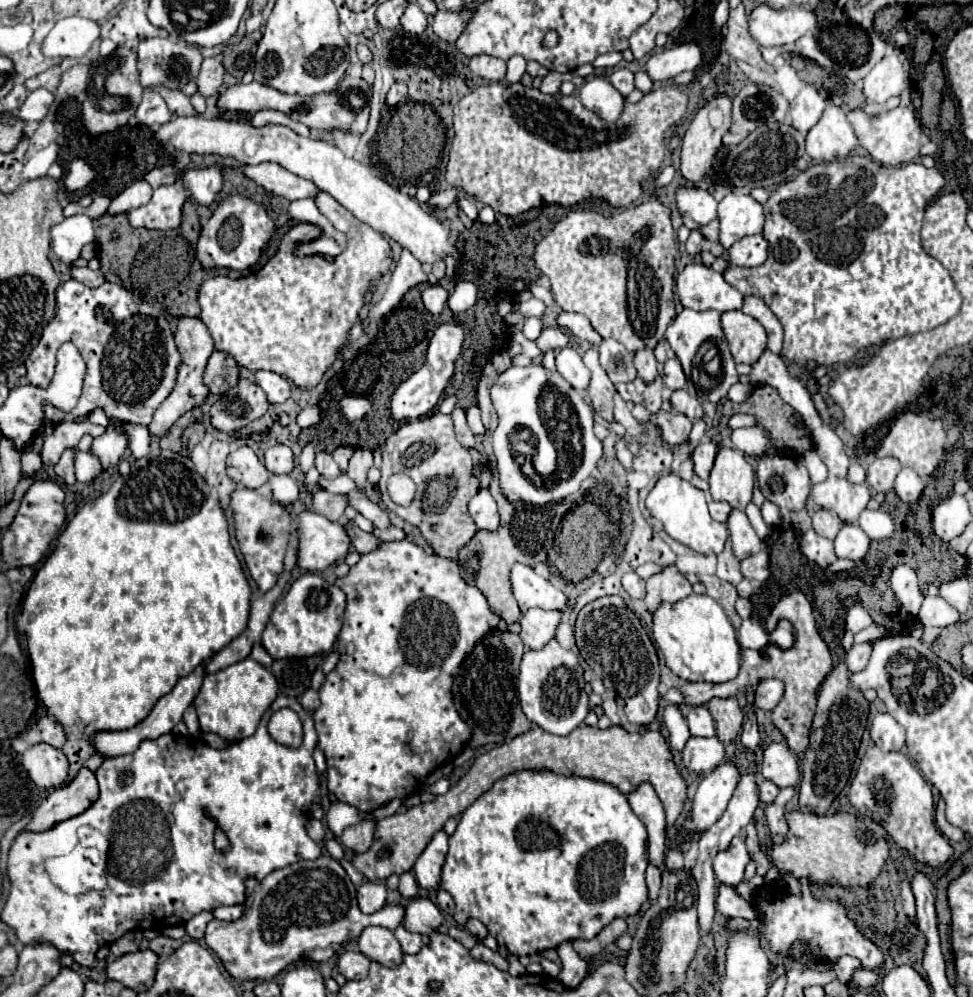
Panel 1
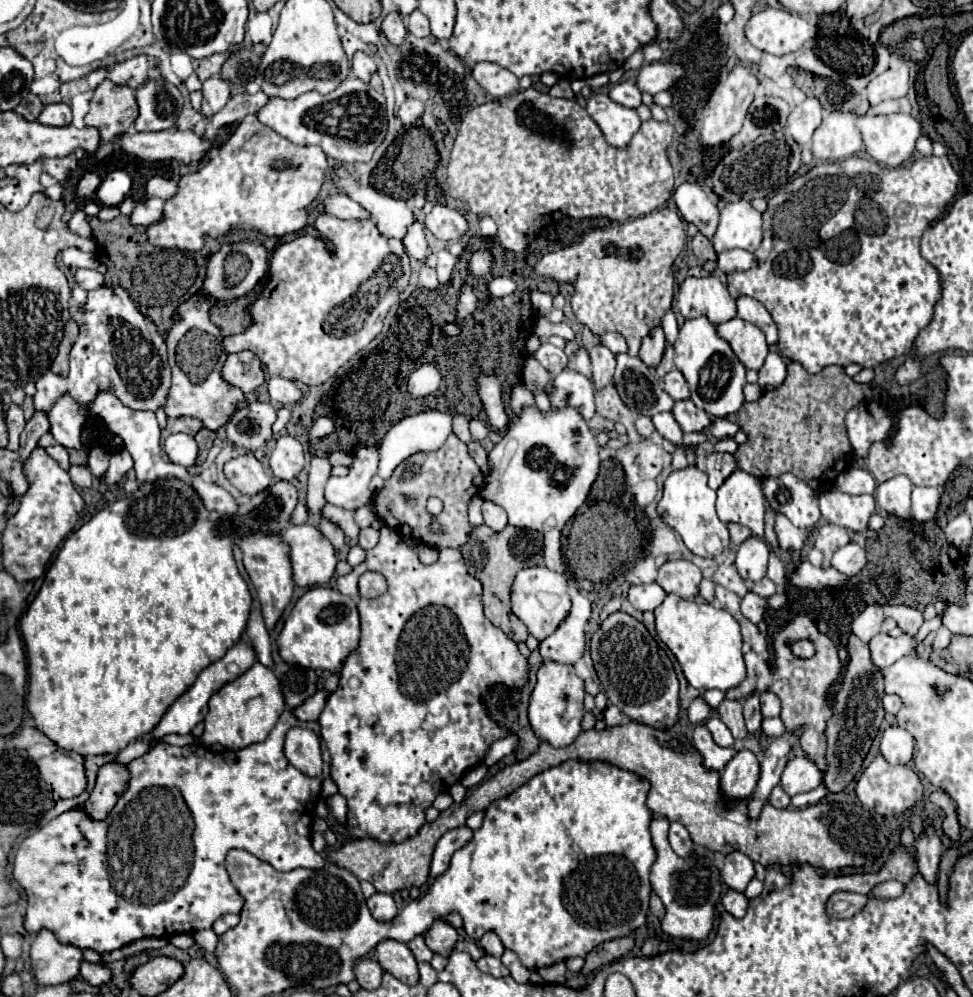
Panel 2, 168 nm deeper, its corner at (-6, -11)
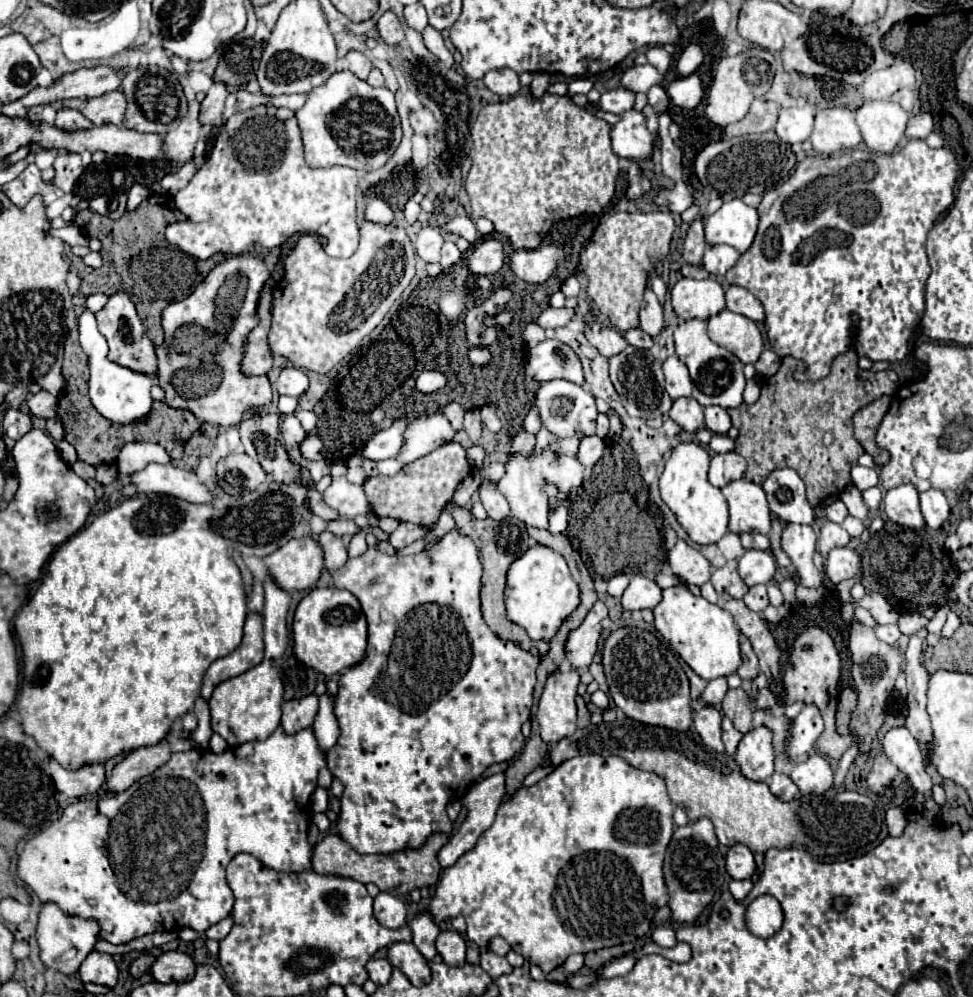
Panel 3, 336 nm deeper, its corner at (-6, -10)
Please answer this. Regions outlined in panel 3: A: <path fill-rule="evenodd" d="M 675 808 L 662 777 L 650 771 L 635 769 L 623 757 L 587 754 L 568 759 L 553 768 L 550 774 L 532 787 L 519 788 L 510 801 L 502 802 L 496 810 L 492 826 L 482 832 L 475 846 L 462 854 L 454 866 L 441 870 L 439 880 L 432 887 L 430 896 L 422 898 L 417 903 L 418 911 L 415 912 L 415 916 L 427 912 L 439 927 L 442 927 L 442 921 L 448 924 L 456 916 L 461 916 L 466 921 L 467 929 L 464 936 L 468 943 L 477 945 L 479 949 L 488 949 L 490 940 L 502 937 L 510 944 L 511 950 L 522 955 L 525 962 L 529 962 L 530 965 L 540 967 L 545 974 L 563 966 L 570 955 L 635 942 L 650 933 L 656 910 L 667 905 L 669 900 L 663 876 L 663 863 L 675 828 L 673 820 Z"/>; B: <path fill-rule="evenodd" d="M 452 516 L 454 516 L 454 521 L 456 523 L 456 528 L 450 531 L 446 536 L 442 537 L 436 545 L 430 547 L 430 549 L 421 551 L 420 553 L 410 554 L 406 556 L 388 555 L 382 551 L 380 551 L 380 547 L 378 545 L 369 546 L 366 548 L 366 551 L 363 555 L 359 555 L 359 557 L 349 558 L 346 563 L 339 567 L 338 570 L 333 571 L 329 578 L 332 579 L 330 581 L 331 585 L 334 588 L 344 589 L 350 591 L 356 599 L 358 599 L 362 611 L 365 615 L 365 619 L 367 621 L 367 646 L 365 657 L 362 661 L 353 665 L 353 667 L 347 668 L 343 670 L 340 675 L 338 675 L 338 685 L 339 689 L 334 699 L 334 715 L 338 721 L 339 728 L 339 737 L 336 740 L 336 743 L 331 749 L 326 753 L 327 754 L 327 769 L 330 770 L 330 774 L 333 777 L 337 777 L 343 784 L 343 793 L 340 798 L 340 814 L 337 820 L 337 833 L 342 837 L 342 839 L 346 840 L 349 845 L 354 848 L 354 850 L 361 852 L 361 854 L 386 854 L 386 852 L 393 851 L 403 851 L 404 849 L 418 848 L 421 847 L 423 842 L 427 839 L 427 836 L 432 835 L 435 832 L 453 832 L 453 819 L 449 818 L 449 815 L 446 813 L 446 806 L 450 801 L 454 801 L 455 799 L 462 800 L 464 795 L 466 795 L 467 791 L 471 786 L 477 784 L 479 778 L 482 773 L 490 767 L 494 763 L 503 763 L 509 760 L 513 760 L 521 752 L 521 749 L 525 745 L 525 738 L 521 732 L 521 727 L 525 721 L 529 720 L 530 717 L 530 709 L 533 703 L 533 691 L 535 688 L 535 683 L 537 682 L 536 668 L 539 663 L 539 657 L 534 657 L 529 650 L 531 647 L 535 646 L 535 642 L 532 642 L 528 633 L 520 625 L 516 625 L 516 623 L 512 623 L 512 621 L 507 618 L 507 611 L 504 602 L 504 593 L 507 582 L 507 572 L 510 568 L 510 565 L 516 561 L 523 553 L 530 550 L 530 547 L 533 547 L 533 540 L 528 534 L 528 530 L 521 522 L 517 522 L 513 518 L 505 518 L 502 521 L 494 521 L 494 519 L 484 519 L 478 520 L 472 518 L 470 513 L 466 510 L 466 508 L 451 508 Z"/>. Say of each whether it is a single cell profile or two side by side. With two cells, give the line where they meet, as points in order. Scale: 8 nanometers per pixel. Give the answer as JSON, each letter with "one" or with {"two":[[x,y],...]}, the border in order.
{"A":"one","B":{"two":[[456,527],[473,542],[482,566],[479,598],[483,620],[501,638],[528,651]]}}

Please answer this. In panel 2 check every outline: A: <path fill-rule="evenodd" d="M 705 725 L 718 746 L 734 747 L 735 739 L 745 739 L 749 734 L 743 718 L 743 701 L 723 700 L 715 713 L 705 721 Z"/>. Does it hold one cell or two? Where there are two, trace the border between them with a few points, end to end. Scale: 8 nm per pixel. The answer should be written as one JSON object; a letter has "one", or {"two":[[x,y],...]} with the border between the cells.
{"A":{"two":[[715,712],[726,726],[734,739]]}}

